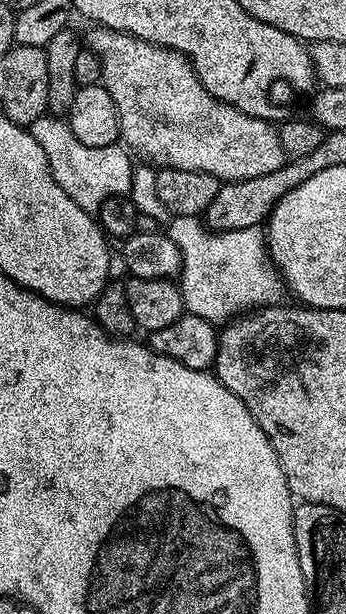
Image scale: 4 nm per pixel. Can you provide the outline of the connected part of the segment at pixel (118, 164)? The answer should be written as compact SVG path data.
M56 115L39 117L28 130L45 152L55 182L84 210L97 212L106 199L130 193L133 158L121 144L87 147L77 141L67 120Z

